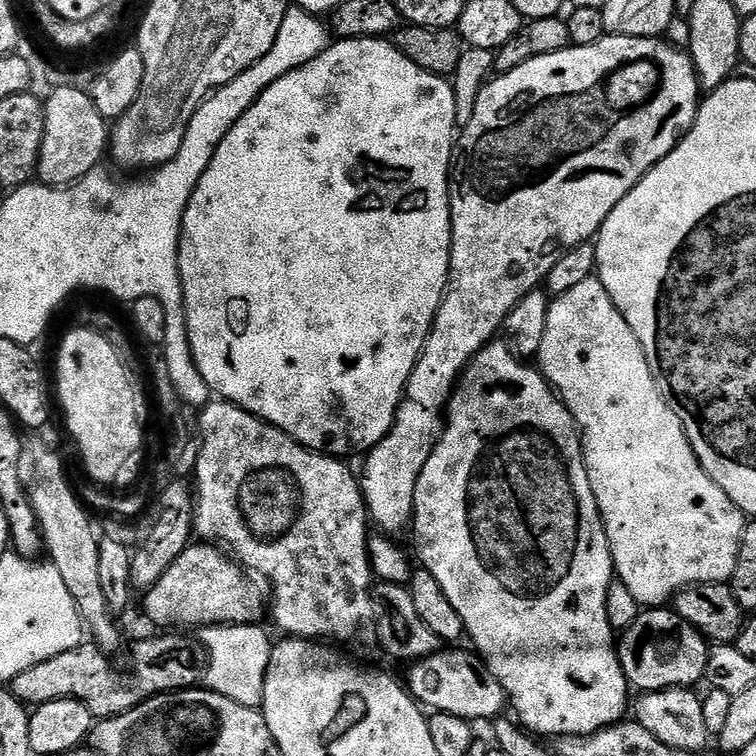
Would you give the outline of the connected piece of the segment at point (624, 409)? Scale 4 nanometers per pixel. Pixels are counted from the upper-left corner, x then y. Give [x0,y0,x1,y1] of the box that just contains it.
[538,275,746,609]

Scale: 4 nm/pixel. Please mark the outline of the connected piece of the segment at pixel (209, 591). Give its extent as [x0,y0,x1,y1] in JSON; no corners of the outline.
[143,542,266,626]

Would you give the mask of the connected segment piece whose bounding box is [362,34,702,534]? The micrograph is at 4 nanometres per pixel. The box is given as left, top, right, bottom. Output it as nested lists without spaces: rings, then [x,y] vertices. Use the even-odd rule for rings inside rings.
[[[604,35],[596,44],[581,48],[569,46],[554,54],[542,54],[542,58],[530,58],[530,62],[522,62],[509,72],[499,73],[489,79],[484,89],[478,94],[478,102],[474,106],[474,118],[459,133],[454,144],[454,159],[450,169],[450,203],[452,206],[452,253],[450,254],[450,271],[448,271],[448,290],[444,294],[444,301],[436,311],[436,320],[432,324],[432,333],[424,344],[422,354],[414,366],[408,379],[408,386],[400,405],[396,411],[396,421],[378,446],[367,453],[362,472],[362,491],[364,502],[368,506],[371,523],[376,524],[381,533],[397,534],[409,527],[412,522],[412,507],[414,506],[414,490],[418,486],[418,478],[430,462],[430,454],[434,454],[436,444],[440,441],[446,427],[446,409],[448,401],[468,363],[476,357],[488,344],[497,339],[498,333],[504,327],[504,320],[510,310],[526,294],[537,291],[547,281],[548,272],[558,262],[560,253],[579,244],[591,241],[599,233],[606,222],[606,218],[630,194],[630,190],[646,173],[662,158],[666,158],[676,149],[681,136],[692,127],[696,121],[696,113],[702,103],[702,87],[697,76],[692,57],[687,51],[673,47],[668,40],[654,36],[613,36]]]

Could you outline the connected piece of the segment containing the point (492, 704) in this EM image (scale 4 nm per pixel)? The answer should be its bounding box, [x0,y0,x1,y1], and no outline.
[406,650,506,722]

